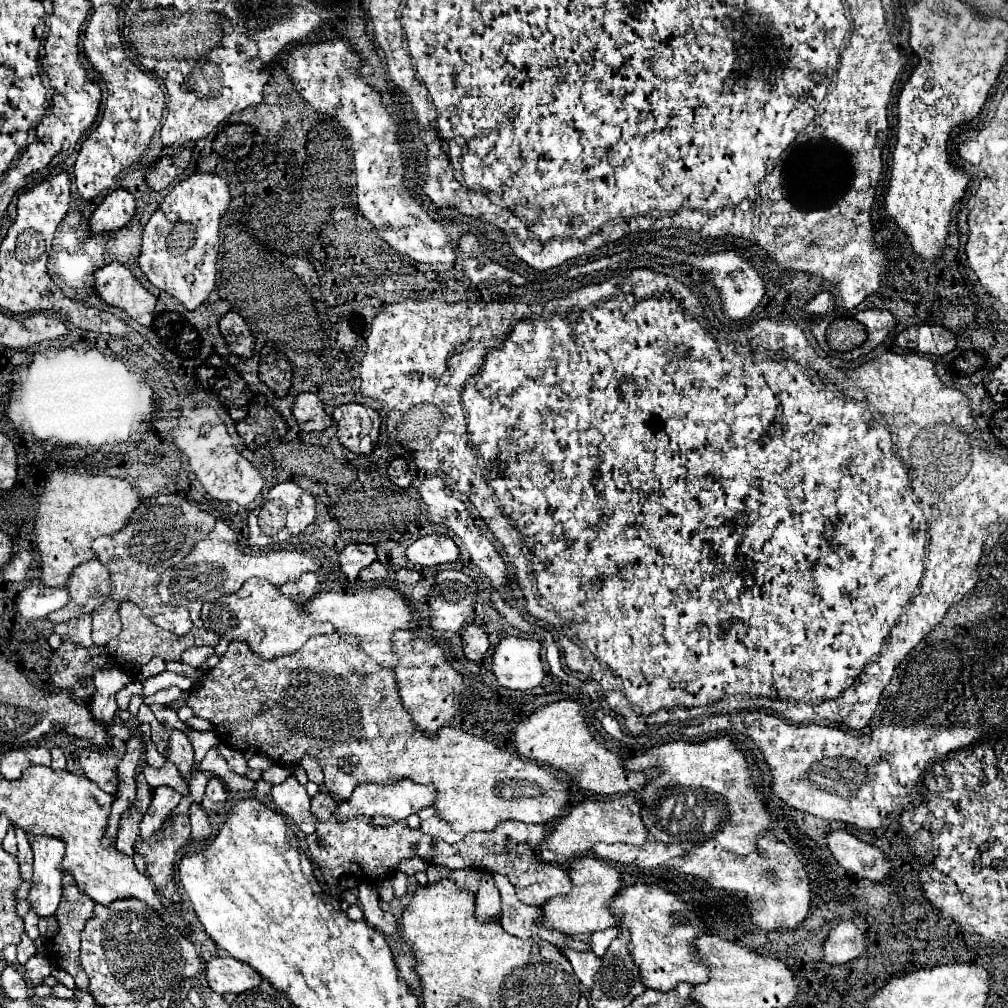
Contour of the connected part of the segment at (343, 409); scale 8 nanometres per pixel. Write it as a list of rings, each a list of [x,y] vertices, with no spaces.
[[[346,403],[334,409],[334,421],[338,423],[340,443],[350,451],[356,453],[364,437],[370,437],[372,443],[378,443],[380,415],[374,409],[360,403]]]

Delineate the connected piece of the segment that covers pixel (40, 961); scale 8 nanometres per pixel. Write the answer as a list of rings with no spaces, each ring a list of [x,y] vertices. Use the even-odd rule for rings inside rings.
[[[36,953],[36,955],[34,955],[34,957],[24,965],[24,969],[26,969],[26,973],[28,973],[28,977],[30,977],[32,985],[40,985],[40,983],[42,983],[42,979],[50,975],[52,965],[50,965],[50,961],[48,961],[48,957],[46,957],[46,955]]]

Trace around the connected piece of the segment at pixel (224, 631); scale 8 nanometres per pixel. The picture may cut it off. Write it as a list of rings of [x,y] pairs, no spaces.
[[[248,579],[238,593],[220,597],[220,602],[205,603],[201,609],[201,619],[208,631],[214,631],[228,641],[240,639],[248,643],[262,659],[296,653],[312,635],[334,633],[332,623],[312,619],[300,603],[280,593],[266,579]]]

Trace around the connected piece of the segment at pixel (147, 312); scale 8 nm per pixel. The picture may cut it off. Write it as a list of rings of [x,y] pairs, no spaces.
[[[114,261],[96,271],[96,291],[102,301],[124,309],[140,325],[154,323],[156,297],[122,263]]]

